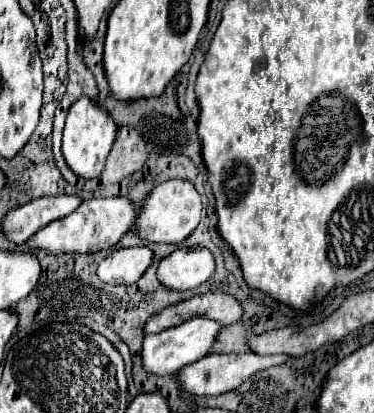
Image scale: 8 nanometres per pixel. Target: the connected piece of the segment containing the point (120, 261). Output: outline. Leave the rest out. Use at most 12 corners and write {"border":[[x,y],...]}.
{"border":[[148,247],[112,251],[98,265],[104,283],[132,285],[152,261]]}

